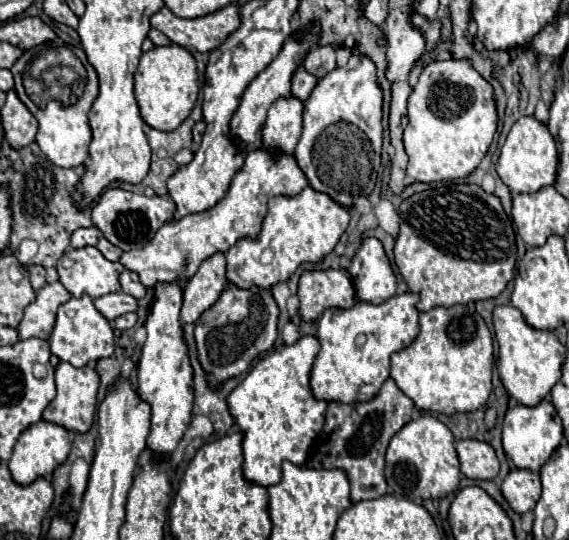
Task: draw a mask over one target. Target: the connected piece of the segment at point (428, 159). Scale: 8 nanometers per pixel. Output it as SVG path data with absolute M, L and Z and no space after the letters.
M469 60L431 62L423 68L407 104L409 124L403 132L409 156L407 176L431 184L469 176L489 150L497 130L493 88L471 68Z

